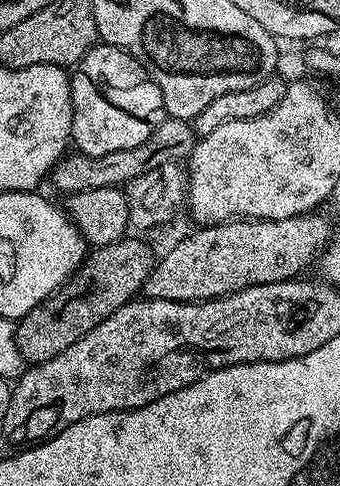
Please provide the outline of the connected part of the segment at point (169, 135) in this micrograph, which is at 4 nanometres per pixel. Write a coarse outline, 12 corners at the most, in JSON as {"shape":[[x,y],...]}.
{"shape":[[167,118],[140,146],[63,155],[48,180],[61,194],[125,186],[185,161],[193,127]]}

